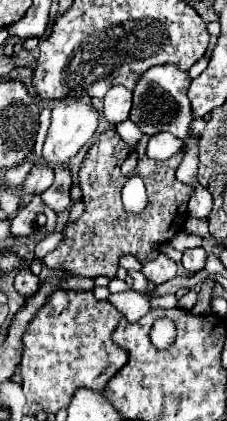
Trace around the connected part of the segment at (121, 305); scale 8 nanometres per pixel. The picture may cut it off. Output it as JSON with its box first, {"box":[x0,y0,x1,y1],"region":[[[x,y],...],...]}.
{"box":[107,290,151,322],"region":[[[125,290],[125,292],[117,292],[117,294],[109,294],[107,300],[115,308],[119,308],[119,312],[129,322],[137,322],[141,316],[145,316],[149,312],[149,306],[151,306],[151,296],[137,292],[137,290]]]}

